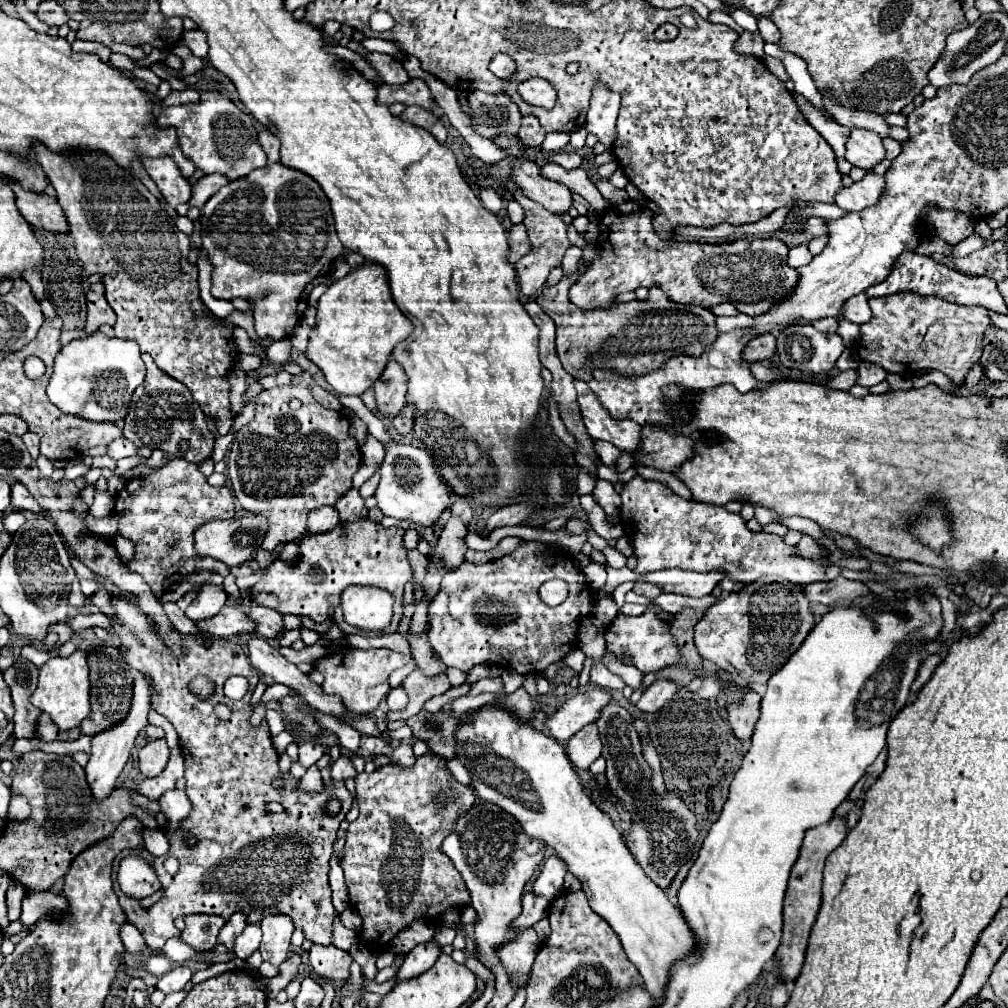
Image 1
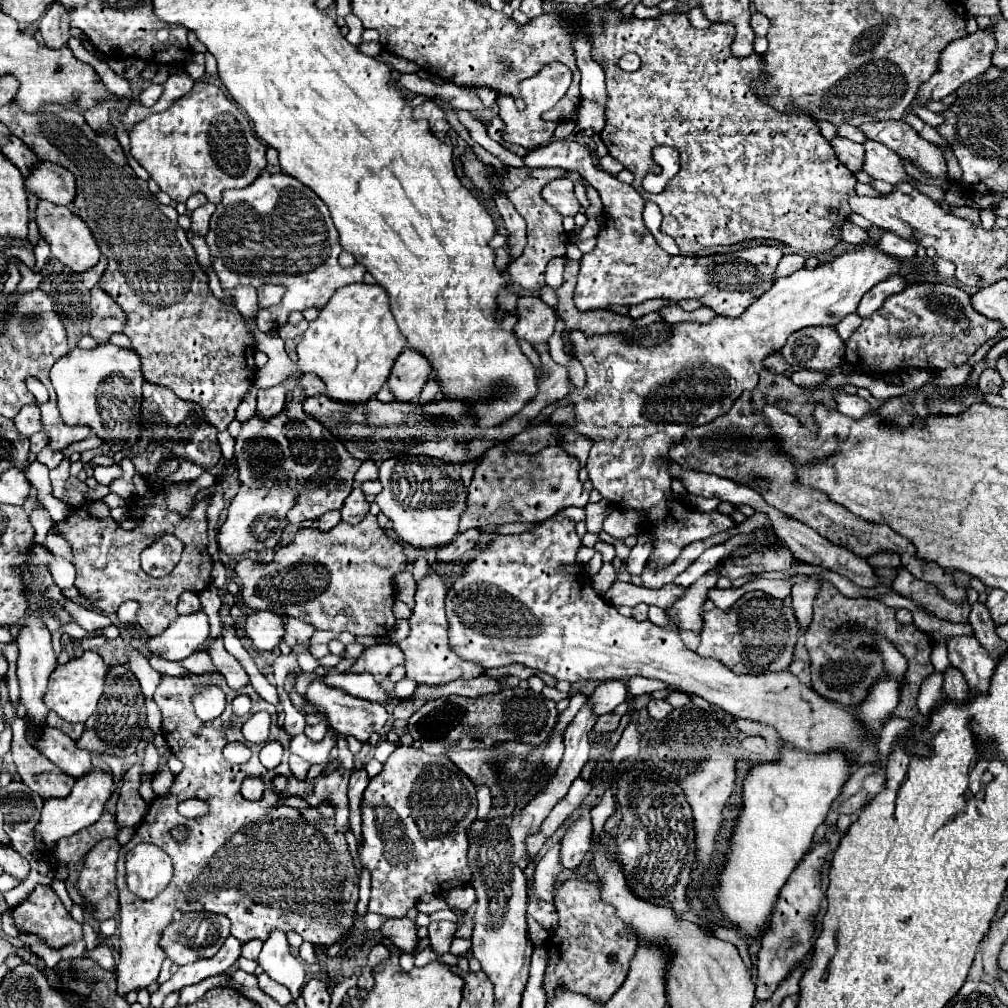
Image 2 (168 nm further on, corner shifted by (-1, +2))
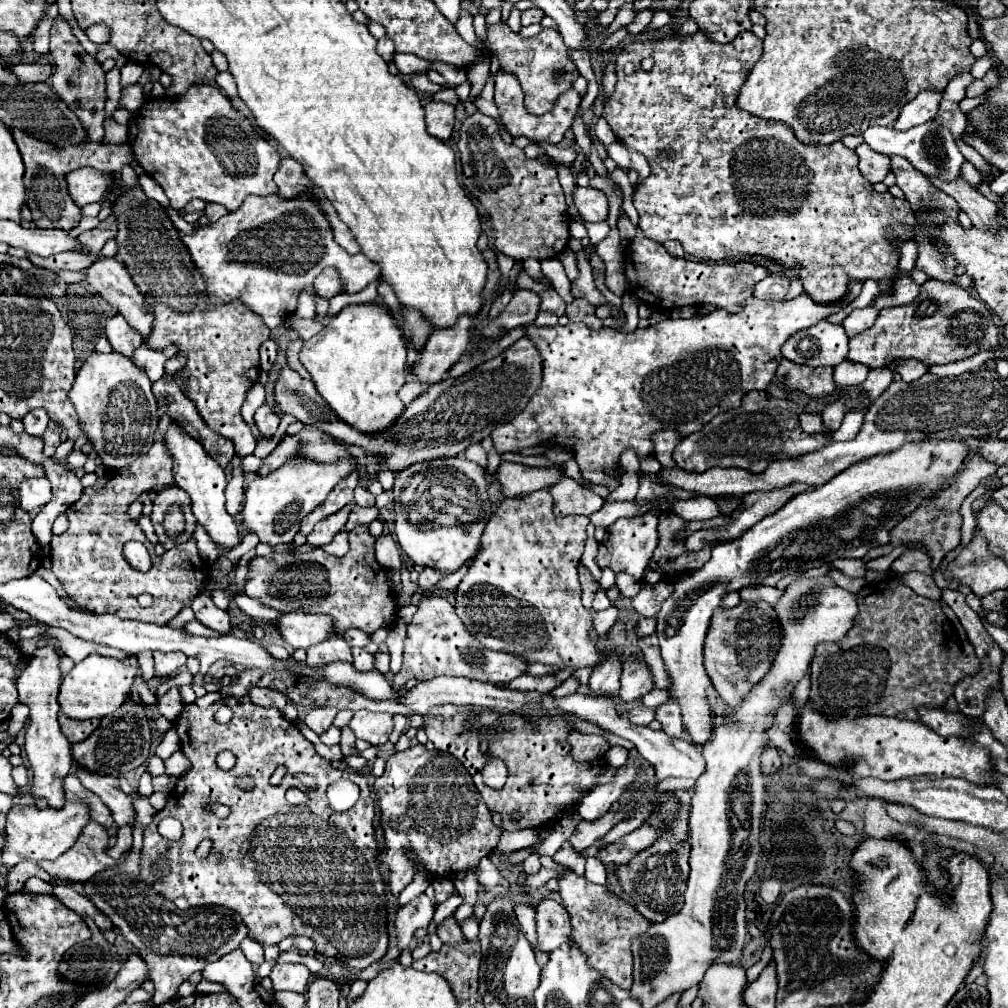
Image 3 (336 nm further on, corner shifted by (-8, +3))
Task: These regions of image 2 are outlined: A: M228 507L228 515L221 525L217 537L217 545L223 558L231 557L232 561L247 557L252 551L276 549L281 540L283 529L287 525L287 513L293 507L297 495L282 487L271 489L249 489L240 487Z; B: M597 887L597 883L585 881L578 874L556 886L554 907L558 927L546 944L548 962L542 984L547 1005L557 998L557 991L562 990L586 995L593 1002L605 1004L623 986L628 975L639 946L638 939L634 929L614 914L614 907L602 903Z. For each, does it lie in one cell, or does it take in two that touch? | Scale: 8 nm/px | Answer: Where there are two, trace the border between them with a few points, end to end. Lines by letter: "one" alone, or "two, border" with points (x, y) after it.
A: one
B: one

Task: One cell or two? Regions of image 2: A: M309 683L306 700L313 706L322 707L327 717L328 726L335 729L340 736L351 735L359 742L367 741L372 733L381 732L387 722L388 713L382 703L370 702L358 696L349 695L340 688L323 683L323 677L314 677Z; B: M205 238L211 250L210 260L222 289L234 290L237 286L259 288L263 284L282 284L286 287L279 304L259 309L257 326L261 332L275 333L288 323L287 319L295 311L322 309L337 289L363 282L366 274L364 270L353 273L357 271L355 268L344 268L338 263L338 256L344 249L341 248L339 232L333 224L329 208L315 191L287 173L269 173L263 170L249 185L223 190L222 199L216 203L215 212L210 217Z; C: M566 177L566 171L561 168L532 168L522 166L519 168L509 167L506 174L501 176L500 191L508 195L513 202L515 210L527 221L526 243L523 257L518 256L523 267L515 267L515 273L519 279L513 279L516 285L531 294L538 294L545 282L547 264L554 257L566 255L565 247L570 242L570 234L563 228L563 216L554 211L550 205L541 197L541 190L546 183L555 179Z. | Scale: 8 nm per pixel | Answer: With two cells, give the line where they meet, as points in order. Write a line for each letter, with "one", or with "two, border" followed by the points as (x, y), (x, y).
A: one
B: one
C: one

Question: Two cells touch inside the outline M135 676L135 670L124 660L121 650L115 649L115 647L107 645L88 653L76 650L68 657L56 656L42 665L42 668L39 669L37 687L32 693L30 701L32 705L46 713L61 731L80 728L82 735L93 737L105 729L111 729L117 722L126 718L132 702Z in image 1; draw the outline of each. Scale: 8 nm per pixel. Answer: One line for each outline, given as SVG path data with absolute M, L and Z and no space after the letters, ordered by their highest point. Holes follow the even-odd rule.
M109 645L88 652L90 688L90 714L80 723L82 735L97 735L105 729L111 729L117 722L123 721L129 713L132 702L133 682L136 672L124 660L121 650Z
M74 651L68 657L56 656L39 669L37 687L30 697L32 705L46 713L61 731L79 728L80 723L90 714L90 678L88 653Z

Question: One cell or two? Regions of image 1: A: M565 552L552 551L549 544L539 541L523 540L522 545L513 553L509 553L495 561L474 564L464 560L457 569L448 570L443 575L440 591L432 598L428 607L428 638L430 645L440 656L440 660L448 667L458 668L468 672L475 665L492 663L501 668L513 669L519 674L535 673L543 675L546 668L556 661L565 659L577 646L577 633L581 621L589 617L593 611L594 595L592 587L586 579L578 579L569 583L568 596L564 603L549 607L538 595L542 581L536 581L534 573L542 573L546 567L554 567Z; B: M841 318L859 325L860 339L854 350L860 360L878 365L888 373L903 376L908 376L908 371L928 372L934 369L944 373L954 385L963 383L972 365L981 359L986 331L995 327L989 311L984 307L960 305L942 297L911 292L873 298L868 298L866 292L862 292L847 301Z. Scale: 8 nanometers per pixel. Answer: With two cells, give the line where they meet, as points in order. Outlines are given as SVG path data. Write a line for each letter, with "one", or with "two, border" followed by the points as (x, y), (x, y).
A: one
B: two, border (869, 298), (868, 305), (871, 317), (859, 326)

